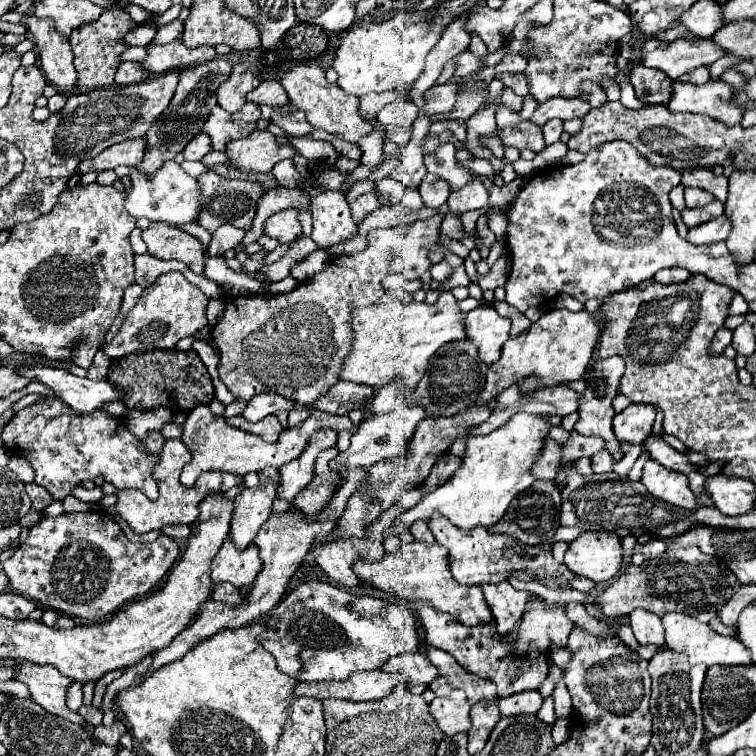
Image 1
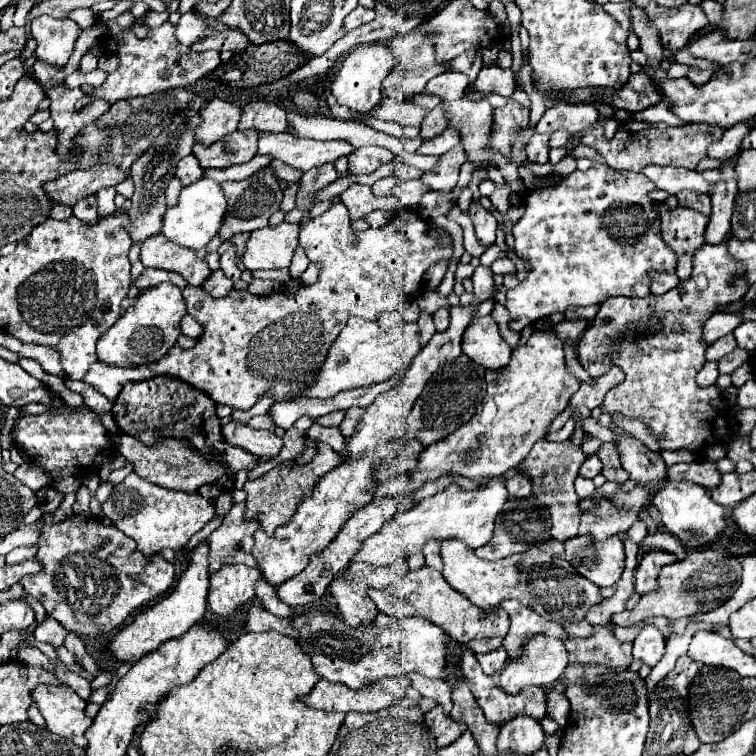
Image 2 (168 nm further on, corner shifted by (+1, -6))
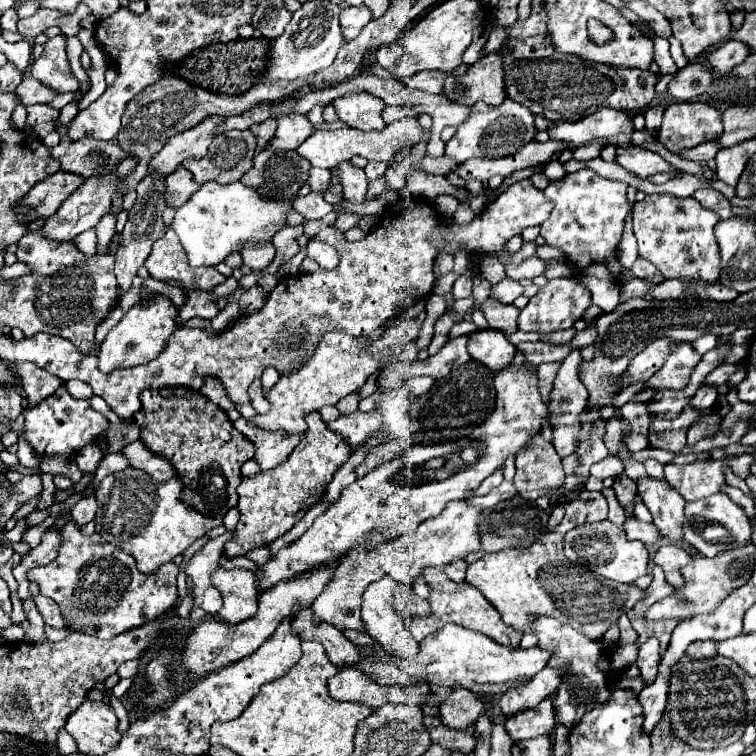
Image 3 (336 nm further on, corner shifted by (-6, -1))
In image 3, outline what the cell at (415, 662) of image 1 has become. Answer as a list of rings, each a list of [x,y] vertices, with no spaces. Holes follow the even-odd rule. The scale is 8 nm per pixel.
[[[455,687],[449,701],[441,705],[441,721],[449,729],[465,731],[473,727],[481,715],[485,715],[483,701],[463,687]]]

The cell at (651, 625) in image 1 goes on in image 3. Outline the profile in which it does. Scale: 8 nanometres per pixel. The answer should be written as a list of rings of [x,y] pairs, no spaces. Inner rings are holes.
[[[651,637],[641,645],[637,661],[635,661],[635,665],[639,667],[639,677],[645,681],[645,685],[651,685],[651,681],[655,681],[659,661],[661,661],[659,641],[655,637]]]

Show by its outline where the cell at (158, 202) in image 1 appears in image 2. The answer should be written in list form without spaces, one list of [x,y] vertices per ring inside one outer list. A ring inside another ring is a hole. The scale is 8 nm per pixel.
[[[202,178],[198,182],[184,186],[180,190],[178,204],[172,208],[166,208],[166,214],[162,218],[162,234],[180,246],[202,252],[204,246],[216,236],[220,222],[224,218],[224,210],[226,210],[226,198],[220,190],[220,186],[212,180]]]

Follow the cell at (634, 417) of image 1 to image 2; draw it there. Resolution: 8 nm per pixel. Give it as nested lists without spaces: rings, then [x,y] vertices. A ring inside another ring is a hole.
[[[624,432],[624,434],[616,434],[618,436],[618,444],[616,450],[620,454],[620,462],[624,466],[624,470],[628,470],[630,478],[636,480],[638,484],[646,484],[646,482],[658,482],[654,486],[654,492],[660,488],[660,482],[666,476],[666,466],[660,454],[652,454],[646,444],[642,440],[638,440],[636,436]]]

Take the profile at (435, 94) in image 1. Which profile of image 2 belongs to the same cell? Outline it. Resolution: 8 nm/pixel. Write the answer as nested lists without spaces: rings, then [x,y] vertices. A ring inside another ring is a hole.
[[[384,98],[374,116],[378,120],[388,120],[388,122],[396,122],[396,124],[410,124],[410,126],[420,126],[422,120],[426,118],[426,110],[420,108],[418,104],[410,102],[398,102],[398,100],[390,100]]]

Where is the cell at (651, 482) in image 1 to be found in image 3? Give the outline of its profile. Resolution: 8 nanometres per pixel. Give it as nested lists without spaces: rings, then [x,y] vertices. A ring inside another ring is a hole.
[[[715,493],[711,497],[707,497],[707,499],[699,499],[695,503],[687,503],[685,505],[685,527],[683,527],[683,531],[685,531],[685,541],[689,545],[693,545],[705,557],[717,557],[721,551],[745,547],[751,541],[751,523],[747,519],[747,515],[725,493]],[[709,525],[721,525],[721,527],[725,527],[727,533],[729,533],[729,539],[727,541],[707,541],[703,537],[703,531]]]

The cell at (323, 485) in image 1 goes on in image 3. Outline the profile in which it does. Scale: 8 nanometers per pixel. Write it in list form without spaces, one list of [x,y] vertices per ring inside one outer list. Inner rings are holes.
[[[317,411],[307,415],[307,425],[309,429],[301,437],[301,443],[293,449],[285,463],[277,465],[271,471],[243,477],[243,481],[239,483],[237,509],[241,517],[231,539],[223,547],[227,559],[241,557],[247,551],[267,545],[287,533],[311,505],[321,501],[327,483],[351,455],[351,447],[347,447],[347,441],[341,435],[333,433]]]

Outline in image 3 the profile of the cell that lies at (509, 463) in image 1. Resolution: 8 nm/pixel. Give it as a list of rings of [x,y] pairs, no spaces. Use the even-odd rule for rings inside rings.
[[[453,501],[437,517],[429,517],[427,521],[423,521],[423,525],[419,525],[413,533],[405,533],[399,535],[395,541],[377,545],[375,549],[371,549],[371,553],[363,553],[363,549],[359,549],[359,553],[351,557],[351,561],[359,561],[359,565],[351,565],[351,561],[343,561],[343,565],[337,565],[331,581],[311,605],[313,617],[319,623],[329,623],[341,631],[353,629],[365,633],[365,625],[361,621],[361,597],[365,589],[373,581],[379,581],[381,577],[391,577],[407,587],[413,587],[417,577],[423,575],[423,569],[427,567],[443,569],[451,561],[463,559],[465,555],[479,551],[481,549],[477,527],[479,515],[481,509],[469,507],[465,501]]]

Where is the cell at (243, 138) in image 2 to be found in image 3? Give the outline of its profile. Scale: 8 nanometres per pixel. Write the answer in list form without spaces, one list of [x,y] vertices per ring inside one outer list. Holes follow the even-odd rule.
[[[231,131],[217,135],[209,145],[209,155],[199,161],[185,161],[185,169],[193,173],[193,179],[203,185],[207,181],[219,181],[221,185],[239,181],[253,165],[255,137],[251,131]]]

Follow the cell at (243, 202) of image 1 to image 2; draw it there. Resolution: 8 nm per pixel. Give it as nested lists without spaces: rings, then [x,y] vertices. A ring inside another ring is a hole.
[[[260,170],[254,176],[242,180],[242,182],[222,182],[220,188],[222,188],[222,192],[224,192],[226,200],[228,200],[226,216],[224,216],[224,222],[222,222],[220,230],[218,230],[218,236],[222,240],[228,240],[232,236],[238,236],[238,234],[252,232],[256,228],[268,226],[270,216],[282,204],[282,190],[278,186],[278,178],[270,170],[266,170],[266,172]]]

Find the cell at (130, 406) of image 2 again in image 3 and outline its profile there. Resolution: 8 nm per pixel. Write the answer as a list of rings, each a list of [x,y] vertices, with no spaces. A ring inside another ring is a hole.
[[[173,387],[173,389],[161,389],[159,393],[155,391],[143,391],[141,393],[141,411],[135,413],[135,421],[141,425],[141,441],[147,445],[149,451],[153,451],[159,457],[165,457],[177,477],[183,481],[183,493],[181,499],[189,507],[193,507],[201,515],[209,517],[225,517],[225,513],[237,505],[237,485],[241,483],[241,465],[253,457],[255,445],[251,447],[249,441],[233,429],[233,423],[229,421],[227,413],[211,403],[207,397],[203,397],[199,391],[185,389],[185,387]],[[227,429],[231,433],[231,441],[221,441],[219,431]]]

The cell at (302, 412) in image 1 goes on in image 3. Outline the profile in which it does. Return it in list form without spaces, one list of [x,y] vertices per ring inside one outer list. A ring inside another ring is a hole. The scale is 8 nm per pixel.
[[[255,379],[251,385],[249,385],[249,399],[251,399],[251,405],[257,413],[267,413],[269,411],[269,403],[265,401],[265,395],[263,395],[263,387],[261,387],[261,379]]]

